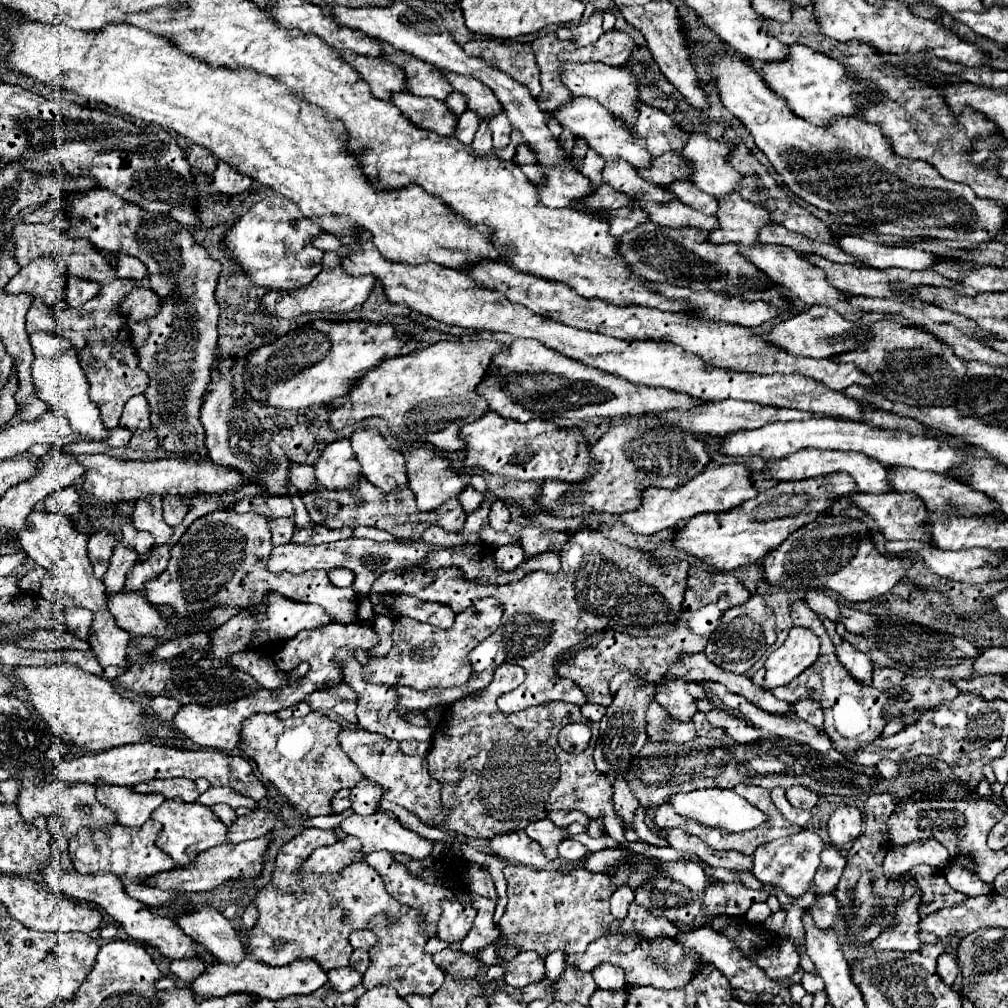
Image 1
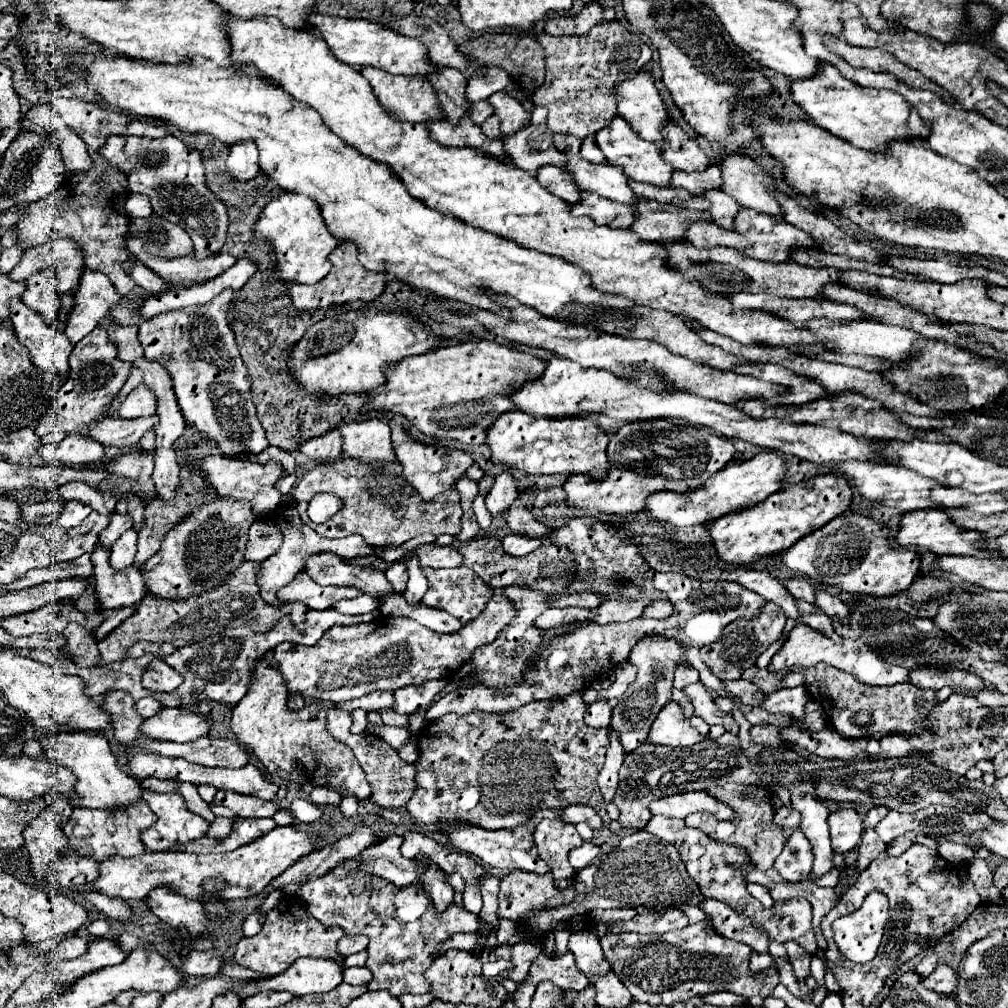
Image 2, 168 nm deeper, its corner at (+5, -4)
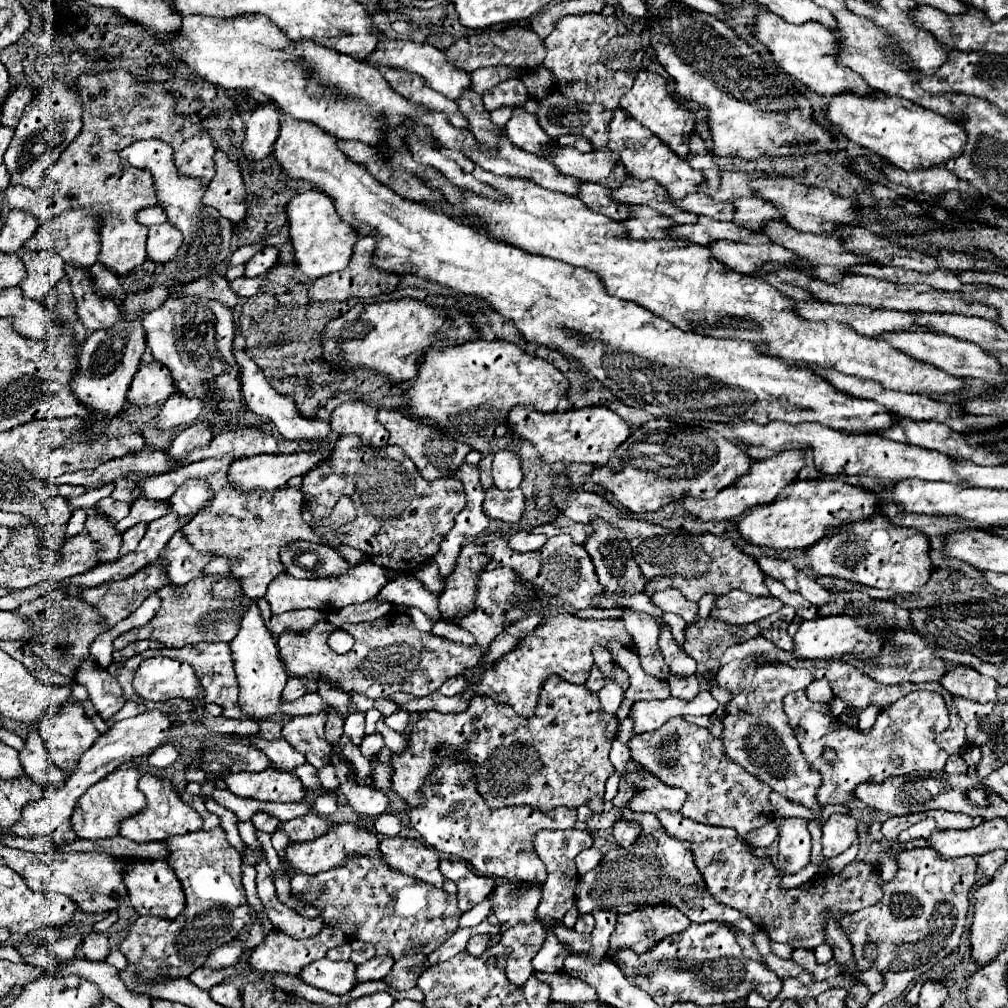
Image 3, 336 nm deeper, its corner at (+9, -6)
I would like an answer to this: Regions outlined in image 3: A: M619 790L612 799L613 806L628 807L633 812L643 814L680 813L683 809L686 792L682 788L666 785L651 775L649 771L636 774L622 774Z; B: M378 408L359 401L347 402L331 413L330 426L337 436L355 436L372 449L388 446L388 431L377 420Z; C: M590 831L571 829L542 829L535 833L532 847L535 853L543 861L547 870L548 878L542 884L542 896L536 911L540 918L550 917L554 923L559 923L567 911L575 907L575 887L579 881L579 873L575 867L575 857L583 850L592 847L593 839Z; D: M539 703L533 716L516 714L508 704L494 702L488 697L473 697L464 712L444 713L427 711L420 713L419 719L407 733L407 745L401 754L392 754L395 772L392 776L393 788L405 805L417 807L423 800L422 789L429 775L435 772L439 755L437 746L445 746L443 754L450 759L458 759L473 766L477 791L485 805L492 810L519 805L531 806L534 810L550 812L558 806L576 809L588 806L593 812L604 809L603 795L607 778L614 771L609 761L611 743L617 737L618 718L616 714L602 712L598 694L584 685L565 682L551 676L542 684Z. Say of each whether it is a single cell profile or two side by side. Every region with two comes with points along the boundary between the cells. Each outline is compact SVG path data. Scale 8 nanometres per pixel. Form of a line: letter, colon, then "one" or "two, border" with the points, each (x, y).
A: two, border (621, 779), (625, 780), (636, 790), (636, 793), (627, 804), (628, 806)
B: one
C: one
D: one

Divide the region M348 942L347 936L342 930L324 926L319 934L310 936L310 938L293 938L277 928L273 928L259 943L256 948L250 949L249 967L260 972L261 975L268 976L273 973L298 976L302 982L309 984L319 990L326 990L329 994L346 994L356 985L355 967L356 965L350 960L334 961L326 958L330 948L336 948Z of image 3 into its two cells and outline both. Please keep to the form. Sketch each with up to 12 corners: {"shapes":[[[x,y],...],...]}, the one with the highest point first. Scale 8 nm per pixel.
{"shapes":[[[330,926],[304,939],[273,928],[247,962],[294,977],[348,942]],[[322,958],[304,966],[298,978],[329,994],[356,985],[350,960]]]}

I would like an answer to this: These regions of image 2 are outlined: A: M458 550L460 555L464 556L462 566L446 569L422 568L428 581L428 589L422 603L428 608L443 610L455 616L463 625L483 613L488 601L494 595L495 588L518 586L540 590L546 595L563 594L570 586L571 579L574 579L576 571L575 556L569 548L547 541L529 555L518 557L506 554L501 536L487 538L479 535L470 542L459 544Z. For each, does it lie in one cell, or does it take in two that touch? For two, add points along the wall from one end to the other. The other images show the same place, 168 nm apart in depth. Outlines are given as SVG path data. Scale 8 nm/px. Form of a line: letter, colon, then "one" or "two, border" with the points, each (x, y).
A: two, border (463, 565), (469, 567), (493, 589)

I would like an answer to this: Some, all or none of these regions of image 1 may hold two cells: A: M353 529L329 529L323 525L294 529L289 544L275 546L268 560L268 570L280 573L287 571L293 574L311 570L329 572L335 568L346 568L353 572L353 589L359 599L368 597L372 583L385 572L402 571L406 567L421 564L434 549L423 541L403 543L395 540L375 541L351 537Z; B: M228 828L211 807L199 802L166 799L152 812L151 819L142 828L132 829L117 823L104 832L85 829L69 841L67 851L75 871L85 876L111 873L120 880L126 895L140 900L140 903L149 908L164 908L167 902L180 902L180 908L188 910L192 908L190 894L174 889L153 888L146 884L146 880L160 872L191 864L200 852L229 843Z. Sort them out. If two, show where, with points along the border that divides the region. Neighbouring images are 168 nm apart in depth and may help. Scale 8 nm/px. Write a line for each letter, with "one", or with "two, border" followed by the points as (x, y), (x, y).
A: two, border (350, 537), (317, 545), (292, 541)
B: two, border (151, 819), (156, 820), (161, 825), (155, 843), (167, 853), (176, 867)

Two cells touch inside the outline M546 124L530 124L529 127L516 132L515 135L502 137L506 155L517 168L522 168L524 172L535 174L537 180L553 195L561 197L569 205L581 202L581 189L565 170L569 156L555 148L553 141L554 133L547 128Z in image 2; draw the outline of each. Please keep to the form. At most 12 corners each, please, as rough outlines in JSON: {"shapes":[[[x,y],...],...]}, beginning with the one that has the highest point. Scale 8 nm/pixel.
{"shapes":[[[530,124],[502,137],[517,168],[566,169],[569,156],[555,148],[546,124]],[[540,168],[537,180],[569,205],[581,202],[581,189],[568,172]]]}

